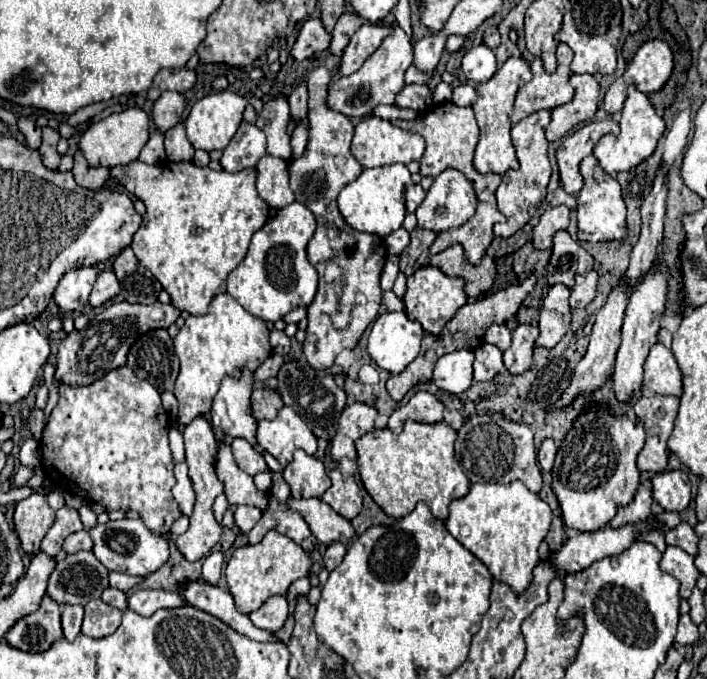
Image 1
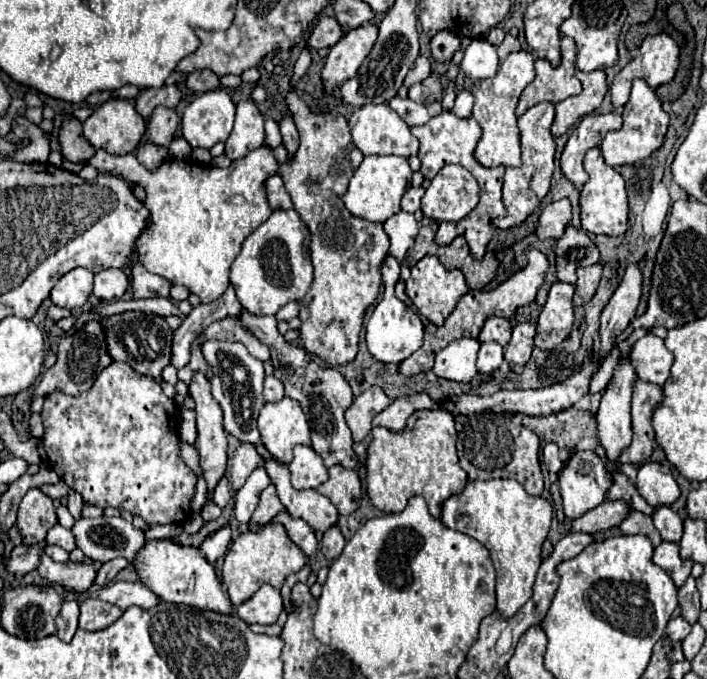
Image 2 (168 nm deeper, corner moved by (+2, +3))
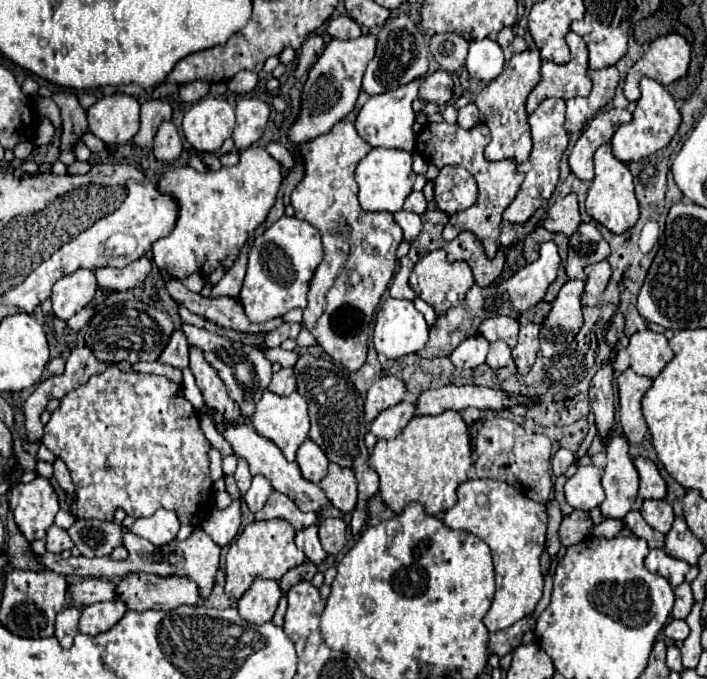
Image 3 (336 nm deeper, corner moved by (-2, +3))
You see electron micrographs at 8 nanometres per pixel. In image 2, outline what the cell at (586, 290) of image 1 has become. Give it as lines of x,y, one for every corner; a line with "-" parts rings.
590,265
586,269
578,269
578,283
576,283
576,293
574,293
576,307
588,303
594,297
600,275
602,275
602,265

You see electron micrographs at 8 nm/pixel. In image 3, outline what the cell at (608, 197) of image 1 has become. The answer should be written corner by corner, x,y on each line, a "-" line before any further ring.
606,143
602,145
596,155
594,155
594,167
596,167
596,177
592,181
592,187
586,197
586,213
594,217
598,223
602,223
606,229
612,233
624,233
626,229
634,227
640,215
638,201
634,195
634,179
626,163
618,161
612,155
612,145

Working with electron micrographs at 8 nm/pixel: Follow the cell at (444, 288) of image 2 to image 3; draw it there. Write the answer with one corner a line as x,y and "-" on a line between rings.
444,249
428,253
414,265
414,273
418,275
418,297
432,305
438,315
444,315
450,307
460,305
468,289
474,285
468,263
448,263

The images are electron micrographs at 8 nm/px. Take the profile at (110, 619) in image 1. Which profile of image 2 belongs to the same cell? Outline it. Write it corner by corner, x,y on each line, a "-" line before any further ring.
88,597
80,603
80,627
86,631
100,631
110,627
122,611
98,597

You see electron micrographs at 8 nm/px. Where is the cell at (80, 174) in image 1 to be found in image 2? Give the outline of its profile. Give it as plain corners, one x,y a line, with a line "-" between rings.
70,115
66,117
60,129
60,147
62,147
62,157
72,163
86,165
96,153
94,147
82,135
82,123

